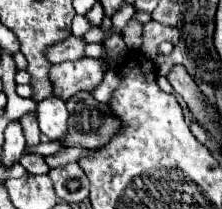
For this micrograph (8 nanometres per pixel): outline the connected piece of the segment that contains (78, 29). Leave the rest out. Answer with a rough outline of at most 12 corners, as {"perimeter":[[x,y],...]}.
{"perimeter":[[87,16],[73,18],[73,34],[83,36],[91,30]]}

